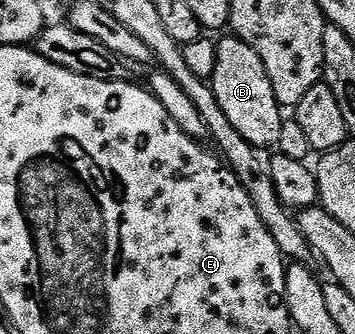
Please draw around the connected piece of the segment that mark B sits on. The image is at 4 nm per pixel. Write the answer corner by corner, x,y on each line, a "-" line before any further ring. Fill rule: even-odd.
233,36
217,39
216,66
208,79
214,90
216,100
232,123
232,128
248,140
255,148
262,146
273,147
280,136
280,128
284,121
283,107
278,105
276,96
272,92
272,84
268,80
268,72
264,72
264,64
256,52
248,44

